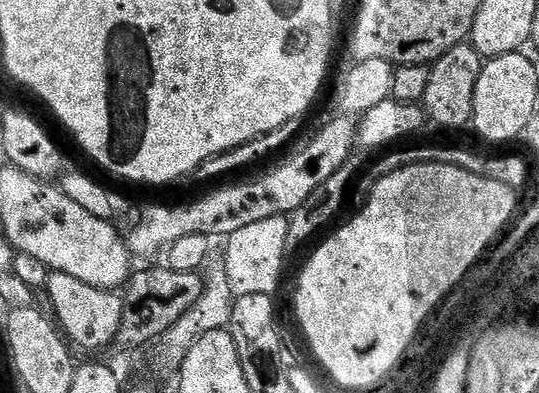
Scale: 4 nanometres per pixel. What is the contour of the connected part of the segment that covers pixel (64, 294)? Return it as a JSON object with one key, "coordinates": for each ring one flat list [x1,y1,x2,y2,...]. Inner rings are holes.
{"coordinates":[[59,271,51,273,48,277,44,294,54,302,53,318,63,336,75,348,83,347,86,351,98,351,101,347,109,348,113,344,116,329,120,329,121,294,84,285,84,281,76,281,76,277,68,277,68,273]]}

